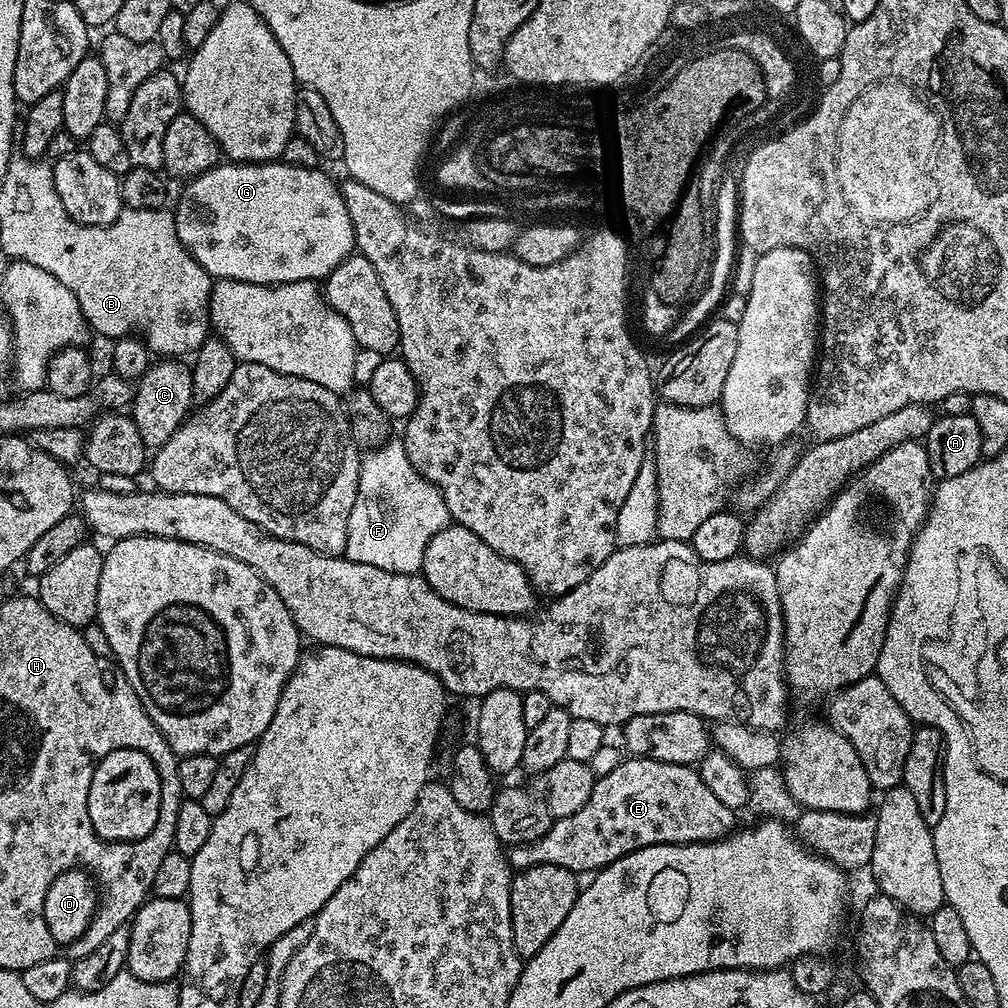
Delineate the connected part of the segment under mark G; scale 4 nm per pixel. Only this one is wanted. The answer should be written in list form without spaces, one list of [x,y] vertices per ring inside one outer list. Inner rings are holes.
[[[221,162],[215,168],[206,170],[200,176],[187,181],[183,185],[184,193],[180,201],[174,204],[177,234],[182,246],[194,257],[197,262],[216,280],[236,279],[238,282],[277,285],[310,280],[323,281],[347,256],[353,255],[356,247],[356,235],[354,226],[350,220],[350,210],[346,208],[346,202],[340,193],[340,184],[332,181],[326,173],[320,172],[319,167],[299,168],[283,162],[269,162],[267,164],[249,164],[247,162]]]

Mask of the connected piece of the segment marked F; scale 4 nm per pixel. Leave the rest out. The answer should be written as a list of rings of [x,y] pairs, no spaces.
[[[389,439],[388,443],[383,444],[381,448],[369,451],[360,462],[360,489],[356,495],[354,502],[354,510],[350,510],[350,522],[346,530],[346,546],[343,550],[345,560],[354,562],[355,564],[365,564],[366,566],[378,566],[378,570],[390,570],[398,574],[416,574],[423,569],[424,566],[424,551],[426,546],[436,534],[448,527],[450,517],[448,515],[448,507],[442,498],[442,494],[438,490],[438,486],[434,486],[429,480],[424,480],[418,474],[418,470],[414,470],[414,466],[410,462],[410,458],[406,454],[403,443],[399,439]]]

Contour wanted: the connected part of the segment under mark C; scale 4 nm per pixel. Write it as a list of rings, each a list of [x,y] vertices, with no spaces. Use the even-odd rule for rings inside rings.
[[[160,358],[156,361],[140,377],[130,405],[132,421],[138,426],[138,434],[142,434],[142,442],[148,450],[163,446],[180,425],[189,419],[188,411],[194,407],[191,367],[176,358]]]

